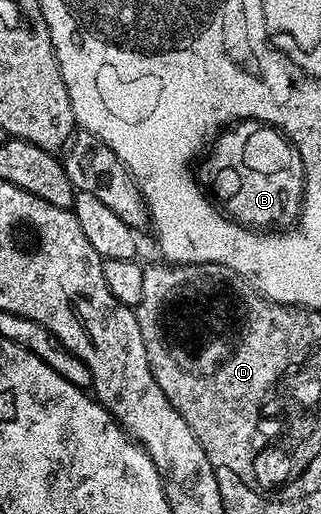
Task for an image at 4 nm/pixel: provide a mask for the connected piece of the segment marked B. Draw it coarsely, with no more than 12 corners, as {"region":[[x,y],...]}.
{"region":[[254,120],[217,135],[203,183],[236,223],[295,225],[304,163]]}

